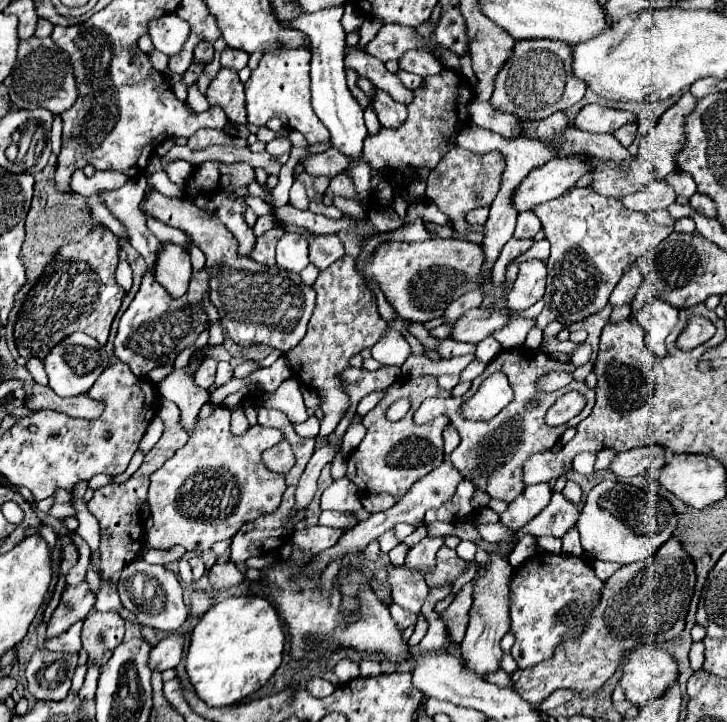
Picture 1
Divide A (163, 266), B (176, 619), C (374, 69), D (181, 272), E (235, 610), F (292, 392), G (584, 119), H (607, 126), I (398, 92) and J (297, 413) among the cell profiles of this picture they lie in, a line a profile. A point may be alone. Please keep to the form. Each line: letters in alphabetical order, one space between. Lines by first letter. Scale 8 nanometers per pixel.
A D
B
C I
E
F J
G H

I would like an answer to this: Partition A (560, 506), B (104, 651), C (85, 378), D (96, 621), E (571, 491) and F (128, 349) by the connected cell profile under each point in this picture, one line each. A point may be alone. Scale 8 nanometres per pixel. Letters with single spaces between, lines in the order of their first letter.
A
B D
C
E
F

